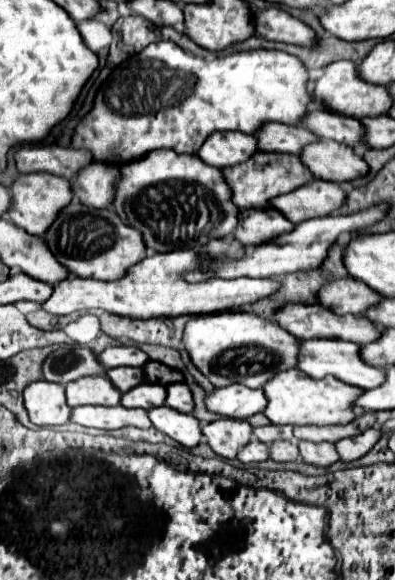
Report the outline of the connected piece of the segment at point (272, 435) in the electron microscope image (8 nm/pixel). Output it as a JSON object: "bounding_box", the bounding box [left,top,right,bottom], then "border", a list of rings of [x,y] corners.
{"bounding_box":[253,425,293,445],"border":[[[267,425],[267,427],[255,427],[253,429],[253,437],[271,445],[273,441],[279,441],[279,439],[287,439],[287,441],[293,441],[293,427],[291,425]]]}

